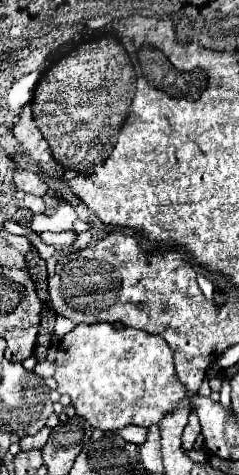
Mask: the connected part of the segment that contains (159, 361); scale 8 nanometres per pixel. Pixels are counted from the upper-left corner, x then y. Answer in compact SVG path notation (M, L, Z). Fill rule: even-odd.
M94 323L94 325L76 325L70 333L66 333L58 343L58 355L56 355L56 373L54 379L58 383L58 393L68 393L72 397L72 405L76 407L76 415L86 419L94 429L102 431L114 431L122 429L126 425L140 425L140 427L152 427L158 425L160 419L172 411L186 395L186 389L176 379L174 363L172 363L172 351L168 343L158 337L150 335L142 329L116 329L110 323Z

